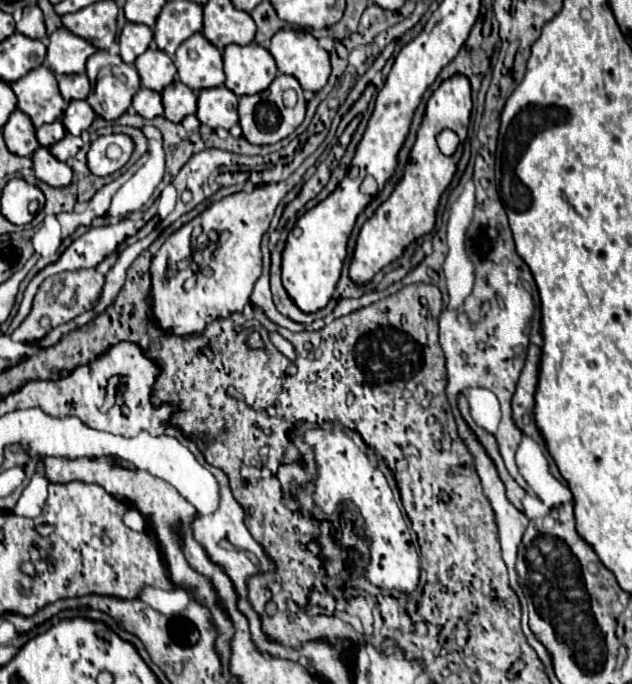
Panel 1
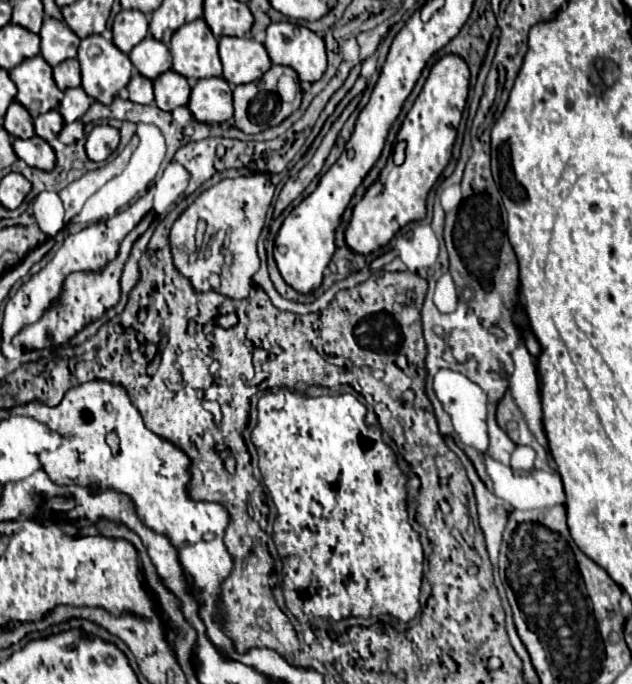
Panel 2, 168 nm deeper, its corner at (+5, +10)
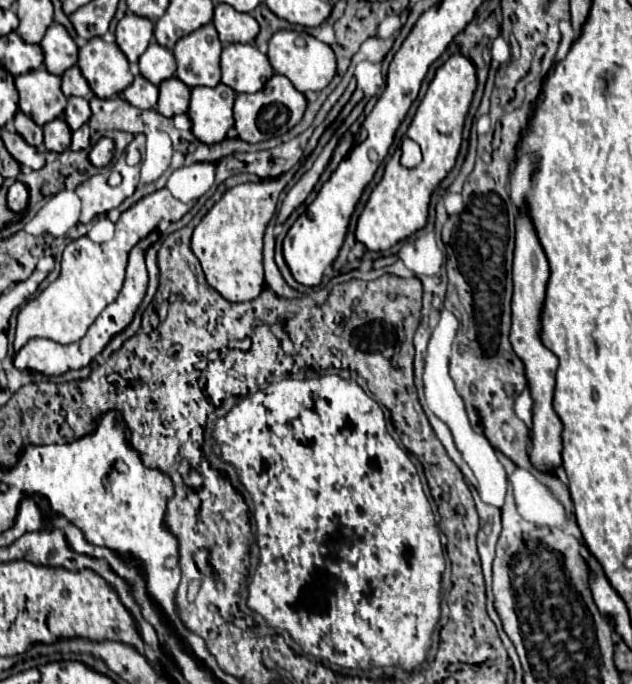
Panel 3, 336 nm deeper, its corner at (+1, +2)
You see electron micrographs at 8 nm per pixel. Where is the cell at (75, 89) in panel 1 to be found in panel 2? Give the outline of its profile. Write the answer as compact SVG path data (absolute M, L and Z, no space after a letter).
M64 60L54 68L54 80L60 90L80 86L80 64L78 60Z

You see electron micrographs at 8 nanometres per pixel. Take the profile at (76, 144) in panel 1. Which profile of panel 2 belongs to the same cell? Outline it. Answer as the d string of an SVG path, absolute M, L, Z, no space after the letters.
M76 120L76 122L72 122L72 124L66 124L66 126L64 126L64 132L60 132L58 138L60 138L60 142L64 142L64 144L72 144L72 142L84 138L84 124L82 124L80 120Z

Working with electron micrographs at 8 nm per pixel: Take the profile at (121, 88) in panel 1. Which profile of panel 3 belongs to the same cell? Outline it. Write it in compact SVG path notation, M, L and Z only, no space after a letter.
M102 38L82 44L78 66L98 98L118 96L134 80L124 52L116 44L106 44Z

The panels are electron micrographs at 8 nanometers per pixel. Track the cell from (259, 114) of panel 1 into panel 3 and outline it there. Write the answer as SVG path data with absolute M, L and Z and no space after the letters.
M274 74L266 86L254 94L238 94L234 102L234 128L244 142L262 142L272 136L282 136L290 128L294 128L306 110L306 98L298 92L286 76Z

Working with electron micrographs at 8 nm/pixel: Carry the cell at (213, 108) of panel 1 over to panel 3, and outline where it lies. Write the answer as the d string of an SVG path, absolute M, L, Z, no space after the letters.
M218 84L218 86L212 86L212 88L198 86L198 88L192 90L188 116L192 120L192 132L200 142L216 144L216 142L222 142L226 138L228 128L234 126L234 118L232 118L234 98L236 98L236 92L232 88L228 88L226 84Z

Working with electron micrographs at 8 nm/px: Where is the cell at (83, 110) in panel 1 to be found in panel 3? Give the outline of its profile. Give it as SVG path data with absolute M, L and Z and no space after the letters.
M72 96L68 98L68 106L64 110L64 120L68 122L68 126L72 130L78 130L82 124L86 124L90 118L90 106L88 106L88 100L84 98L78 98L78 96Z

